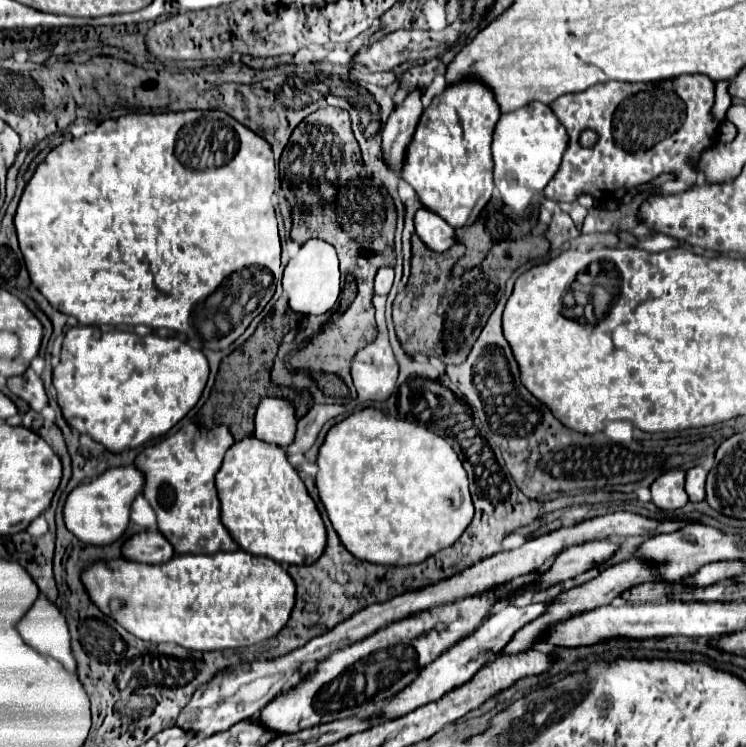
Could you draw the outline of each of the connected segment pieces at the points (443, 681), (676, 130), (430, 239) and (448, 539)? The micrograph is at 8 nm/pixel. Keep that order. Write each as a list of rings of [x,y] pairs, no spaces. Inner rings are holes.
[[[498,603],[498,607],[494,607],[494,615],[488,619],[488,623],[484,623],[480,629],[476,629],[474,633],[470,633],[468,637],[458,641],[454,647],[444,651],[444,655],[440,655],[440,659],[436,659],[434,663],[424,667],[424,671],[420,671],[420,679],[416,679],[416,683],[412,683],[412,687],[406,687],[392,703],[388,703],[382,709],[382,719],[394,719],[394,717],[406,715],[406,713],[410,713],[410,711],[414,711],[426,703],[440,699],[448,691],[468,683],[488,661],[492,661],[506,647],[506,643],[512,639],[512,635],[518,629],[522,629],[526,623],[530,623],[532,619],[546,613],[548,605],[550,603],[532,603],[524,609],[518,609],[514,605]]]
[[[680,75],[676,79],[662,79],[656,83],[600,83],[582,93],[562,95],[550,107],[570,137],[562,167],[544,189],[544,195],[554,201],[574,201],[578,193],[590,193],[598,203],[620,201],[630,187],[650,181],[662,173],[672,173],[684,181],[686,187],[692,187],[696,185],[698,173],[688,161],[698,159],[706,147],[718,141],[718,121],[712,115],[714,81],[706,75]],[[584,129],[598,133],[598,141],[592,147],[582,147],[578,141]]]
[[[422,207],[418,209],[416,213],[416,219],[414,219],[414,225],[416,225],[416,233],[420,235],[420,239],[432,249],[432,251],[446,251],[454,245],[454,229],[444,221],[440,219],[440,215],[432,213],[430,209]]]
[[[364,407],[332,425],[318,451],[316,489],[342,545],[356,557],[378,565],[422,563],[440,549],[454,545],[470,525],[474,507],[468,477],[456,451],[430,429],[386,417],[376,407]]]

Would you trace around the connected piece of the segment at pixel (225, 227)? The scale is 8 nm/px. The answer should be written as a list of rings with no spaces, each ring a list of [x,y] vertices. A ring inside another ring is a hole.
[[[182,111],[182,113],[158,113],[142,115],[128,113],[118,119],[108,119],[96,127],[96,131],[60,143],[38,165],[36,173],[28,181],[18,211],[14,217],[20,251],[24,255],[26,269],[32,285],[50,301],[50,305],[64,315],[74,315],[82,325],[146,325],[150,329],[166,327],[176,333],[184,333],[188,339],[200,339],[204,349],[220,351],[230,347],[250,325],[250,321],[266,307],[270,295],[254,291],[252,277],[246,275],[250,267],[260,267],[280,277],[280,237],[276,225],[276,211],[272,207],[272,195],[276,191],[278,169],[272,149],[260,135],[254,135],[248,127],[222,111]],[[232,287],[232,301],[226,301],[226,289]],[[214,303],[220,305],[220,315],[214,311]]]

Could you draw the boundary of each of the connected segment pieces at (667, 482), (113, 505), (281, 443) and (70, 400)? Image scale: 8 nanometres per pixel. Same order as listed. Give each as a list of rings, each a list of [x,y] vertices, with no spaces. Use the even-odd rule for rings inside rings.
[[[668,471],[652,483],[652,503],[662,511],[676,511],[688,503],[684,471]]]
[[[134,465],[108,469],[94,481],[78,485],[76,489],[70,491],[64,503],[64,523],[68,531],[72,531],[84,543],[92,545],[114,543],[124,535],[130,523],[130,505],[134,497],[142,491],[142,485],[144,485],[144,475],[138,469],[134,469]]]
[[[268,397],[256,409],[254,437],[286,449],[288,443],[292,443],[296,421],[294,407],[288,401]]]
[[[80,325],[72,327],[66,333],[60,363],[58,367],[54,367],[52,377],[56,399],[68,425],[82,435],[92,437],[96,443],[104,445],[112,453],[134,449],[156,437],[166,435],[198,403],[206,381],[208,361],[204,353],[192,349],[188,343],[178,341],[176,337],[138,337],[130,331],[100,331],[96,327]]]

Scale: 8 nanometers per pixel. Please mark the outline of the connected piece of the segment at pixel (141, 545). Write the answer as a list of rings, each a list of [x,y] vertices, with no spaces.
[[[142,531],[122,543],[122,557],[140,563],[166,563],[174,555],[172,545],[160,531]]]

